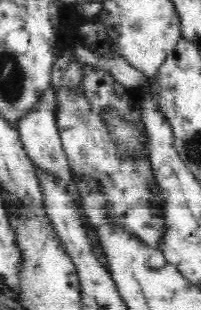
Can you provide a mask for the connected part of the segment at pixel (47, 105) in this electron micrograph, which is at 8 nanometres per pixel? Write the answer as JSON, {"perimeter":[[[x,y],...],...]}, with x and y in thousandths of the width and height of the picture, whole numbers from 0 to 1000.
{"perimeter":[[[239,290],[229,303],[214,306],[209,329],[174,345],[174,355],[95,397],[90,423],[100,452],[114,458],[119,484],[134,490],[174,542],[199,552],[204,561],[259,568],[264,587],[279,587],[284,600],[313,600],[323,613],[343,619],[343,639],[363,642],[368,668],[388,677],[388,703],[403,706],[403,723],[423,732],[428,755],[443,758],[443,781],[463,787],[463,819],[483,823],[483,832],[502,845],[502,858],[547,884],[552,868],[547,855],[532,848],[532,816],[517,813],[512,784],[493,771],[488,748],[478,748],[468,726],[428,710],[428,690],[413,687],[408,623],[393,616],[388,597],[368,584],[353,535],[343,532],[299,452],[299,426],[289,426],[289,410],[279,406],[279,355],[284,323],[274,294]]]}

